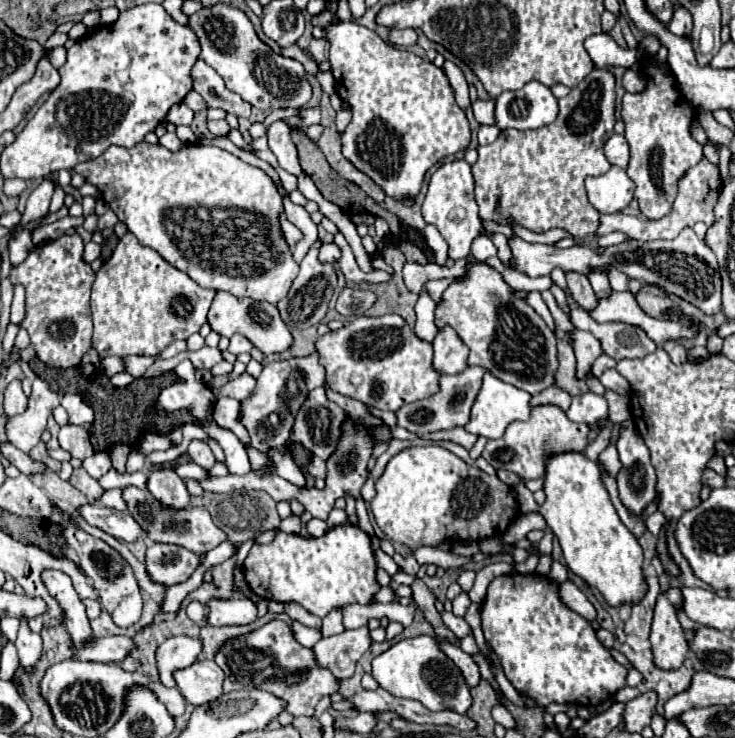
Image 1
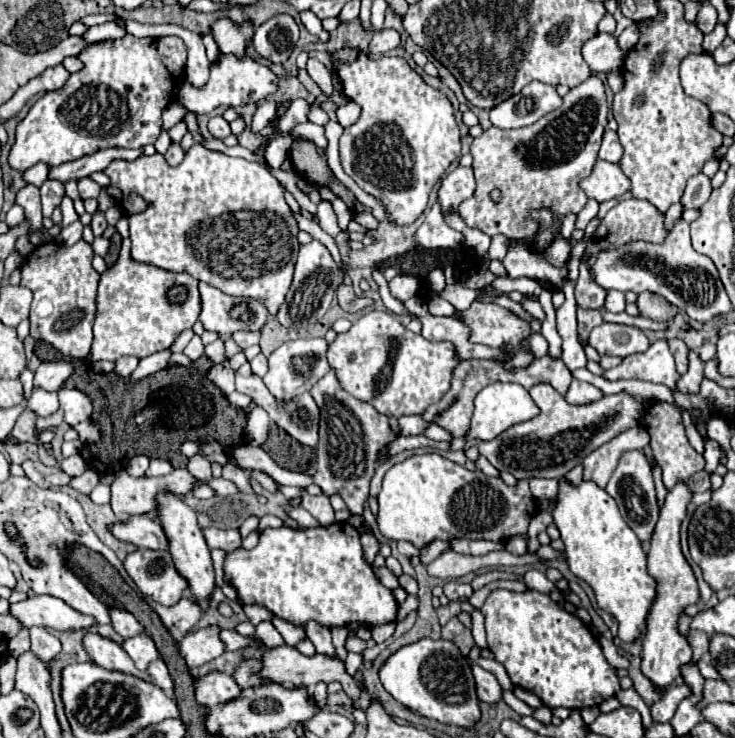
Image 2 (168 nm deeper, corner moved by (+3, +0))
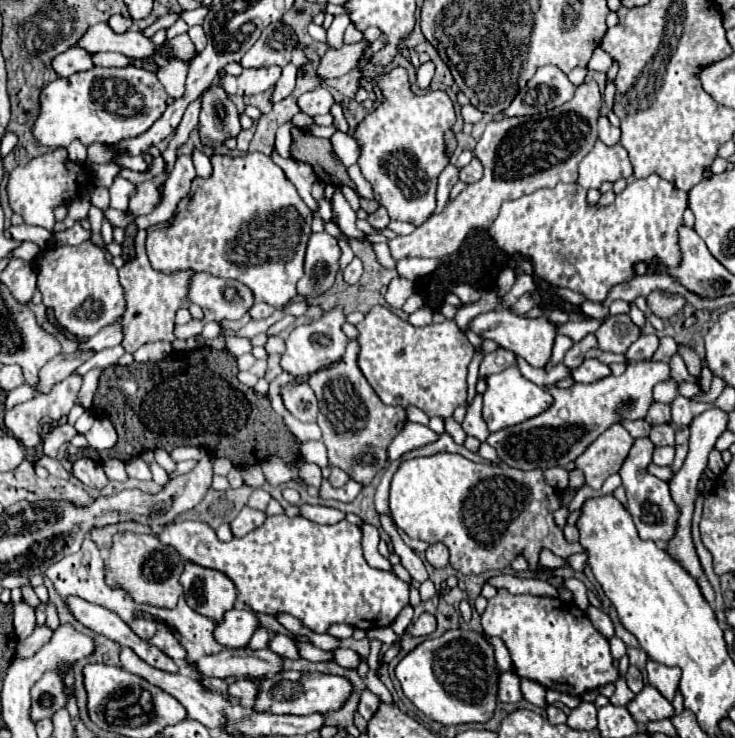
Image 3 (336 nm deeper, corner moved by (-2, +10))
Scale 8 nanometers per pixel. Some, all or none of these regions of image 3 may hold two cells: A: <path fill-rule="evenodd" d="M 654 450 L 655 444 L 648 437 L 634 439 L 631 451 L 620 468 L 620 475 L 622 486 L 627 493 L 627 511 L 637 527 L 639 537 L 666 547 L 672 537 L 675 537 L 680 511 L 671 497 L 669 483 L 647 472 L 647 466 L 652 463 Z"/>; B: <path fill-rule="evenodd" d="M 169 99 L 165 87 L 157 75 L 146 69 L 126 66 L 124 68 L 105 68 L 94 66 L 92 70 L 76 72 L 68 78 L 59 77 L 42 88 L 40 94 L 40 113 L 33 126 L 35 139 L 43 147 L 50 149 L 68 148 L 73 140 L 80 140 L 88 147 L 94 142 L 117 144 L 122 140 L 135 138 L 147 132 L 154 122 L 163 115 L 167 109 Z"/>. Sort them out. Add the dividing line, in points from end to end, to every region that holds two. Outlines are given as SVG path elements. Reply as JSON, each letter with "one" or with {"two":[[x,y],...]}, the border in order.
{"A":"one","B":"one"}

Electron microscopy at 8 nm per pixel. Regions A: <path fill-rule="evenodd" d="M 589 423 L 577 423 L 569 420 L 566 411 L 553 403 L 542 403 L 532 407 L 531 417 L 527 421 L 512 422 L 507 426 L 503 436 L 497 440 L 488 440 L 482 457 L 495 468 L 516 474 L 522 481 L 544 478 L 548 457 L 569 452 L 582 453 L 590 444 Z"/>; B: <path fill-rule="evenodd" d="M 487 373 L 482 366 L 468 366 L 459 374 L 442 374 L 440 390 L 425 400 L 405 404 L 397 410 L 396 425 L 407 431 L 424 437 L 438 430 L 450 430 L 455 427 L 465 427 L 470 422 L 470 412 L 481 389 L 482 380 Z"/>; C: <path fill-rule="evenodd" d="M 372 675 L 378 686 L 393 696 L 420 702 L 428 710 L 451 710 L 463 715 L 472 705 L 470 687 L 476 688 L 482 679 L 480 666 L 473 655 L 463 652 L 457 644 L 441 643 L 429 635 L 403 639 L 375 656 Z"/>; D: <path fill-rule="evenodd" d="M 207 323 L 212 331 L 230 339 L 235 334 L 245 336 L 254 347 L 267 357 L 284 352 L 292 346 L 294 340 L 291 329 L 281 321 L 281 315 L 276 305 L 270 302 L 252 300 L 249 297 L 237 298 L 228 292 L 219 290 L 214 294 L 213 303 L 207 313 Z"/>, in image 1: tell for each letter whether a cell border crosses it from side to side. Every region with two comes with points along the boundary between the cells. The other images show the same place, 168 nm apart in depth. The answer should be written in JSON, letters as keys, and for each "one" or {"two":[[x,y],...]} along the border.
{"A":"one","B":"one","C":{"two":[[440,642],[440,648],[460,671],[465,683],[469,687]]},"D":"one"}

